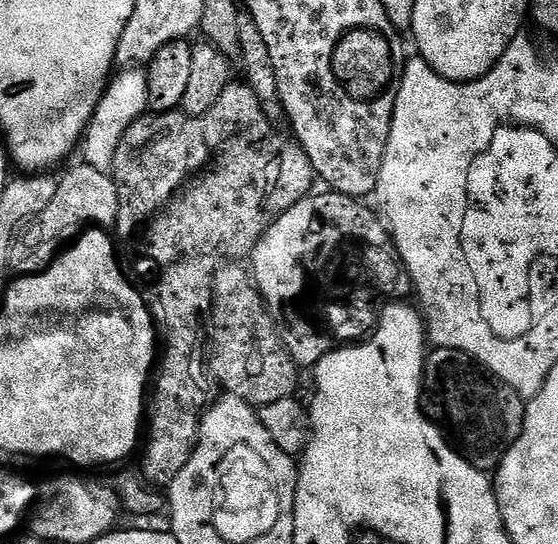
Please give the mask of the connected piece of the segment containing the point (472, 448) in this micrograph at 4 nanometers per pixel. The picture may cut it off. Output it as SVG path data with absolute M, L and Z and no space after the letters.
M433 348L428 351L423 379L424 409L428 417L451 436L453 449L476 470L493 472L501 465L503 456L521 435L526 405L526 399L474 362L471 356L458 350Z

